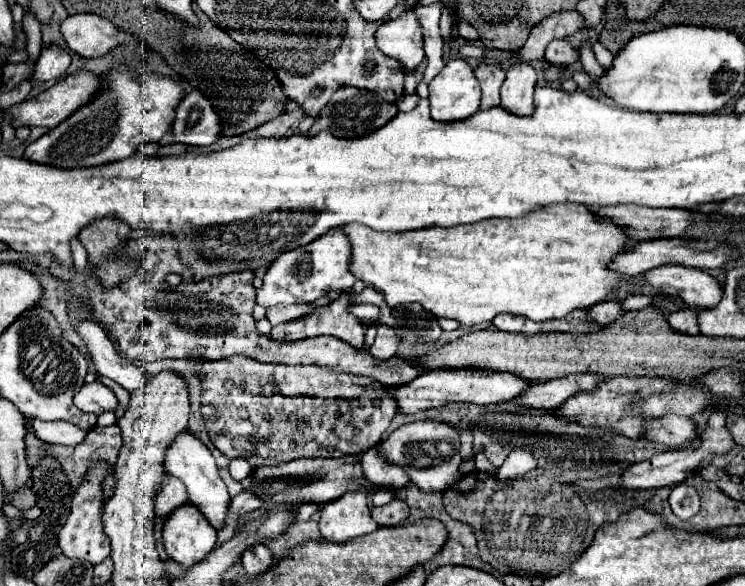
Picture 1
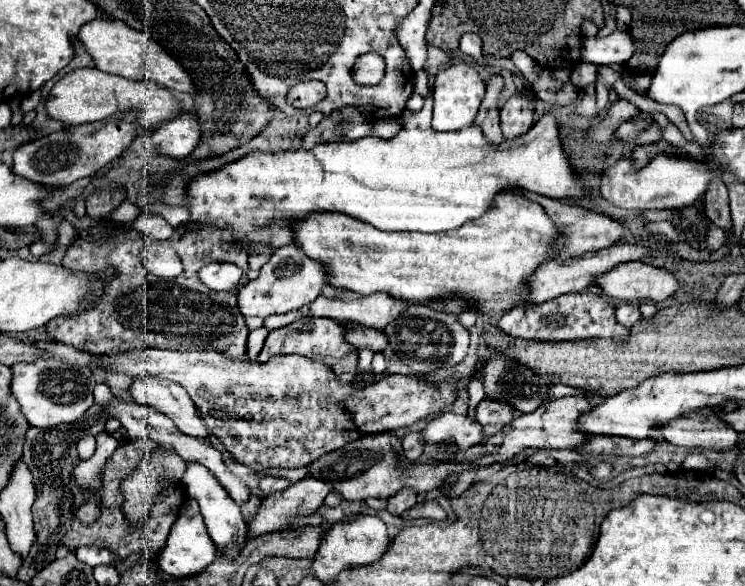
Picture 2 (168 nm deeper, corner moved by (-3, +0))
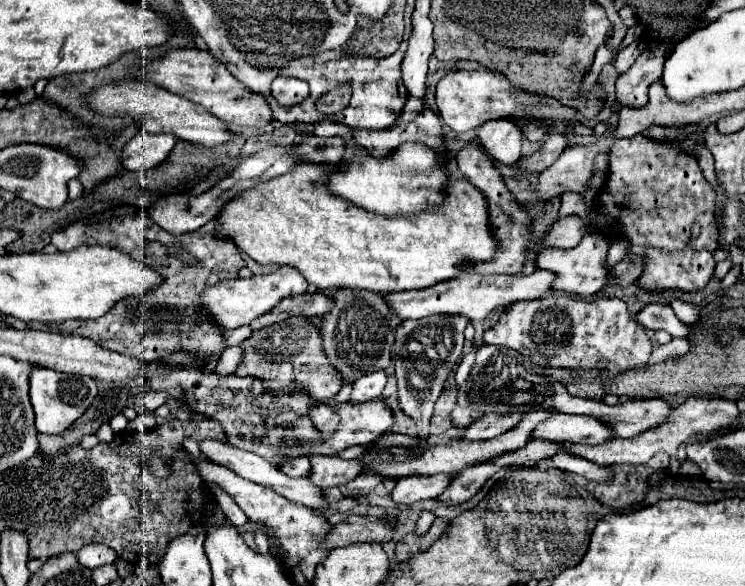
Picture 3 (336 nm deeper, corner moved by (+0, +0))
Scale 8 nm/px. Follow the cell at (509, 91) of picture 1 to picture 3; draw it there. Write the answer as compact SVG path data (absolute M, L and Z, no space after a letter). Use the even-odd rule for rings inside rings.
M494 119L494 125L480 125L476 139L498 163L512 165L520 159L522 131L516 119Z

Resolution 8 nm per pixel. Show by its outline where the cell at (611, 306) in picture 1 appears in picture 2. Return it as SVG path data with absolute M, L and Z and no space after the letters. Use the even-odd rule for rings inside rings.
M619 303L617 305L617 321L625 327L631 327L633 323L641 321L641 311L637 303Z

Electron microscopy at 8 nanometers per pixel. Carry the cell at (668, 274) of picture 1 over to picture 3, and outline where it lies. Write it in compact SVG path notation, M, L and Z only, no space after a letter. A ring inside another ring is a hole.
M586 233L580 245L576 245L570 251L544 251L536 259L536 267L544 267L560 275L560 279L556 279L556 289L590 297L598 293L610 279L610 271L606 267L606 253L608 253L608 241L600 233Z

